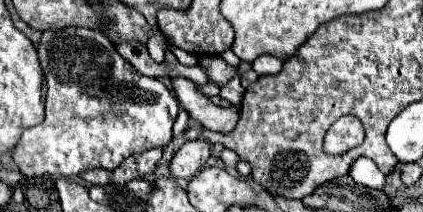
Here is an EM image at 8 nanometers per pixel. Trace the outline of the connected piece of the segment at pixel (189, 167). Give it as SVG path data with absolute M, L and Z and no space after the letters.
M185 141L179 151L173 155L169 169L175 179L191 179L197 171L201 171L209 159L209 143L207 141Z

